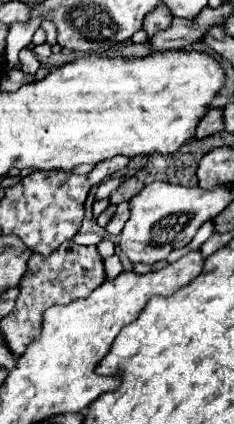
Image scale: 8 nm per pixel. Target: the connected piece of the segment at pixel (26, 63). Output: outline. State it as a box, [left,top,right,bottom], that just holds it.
[20,49,40,75]

